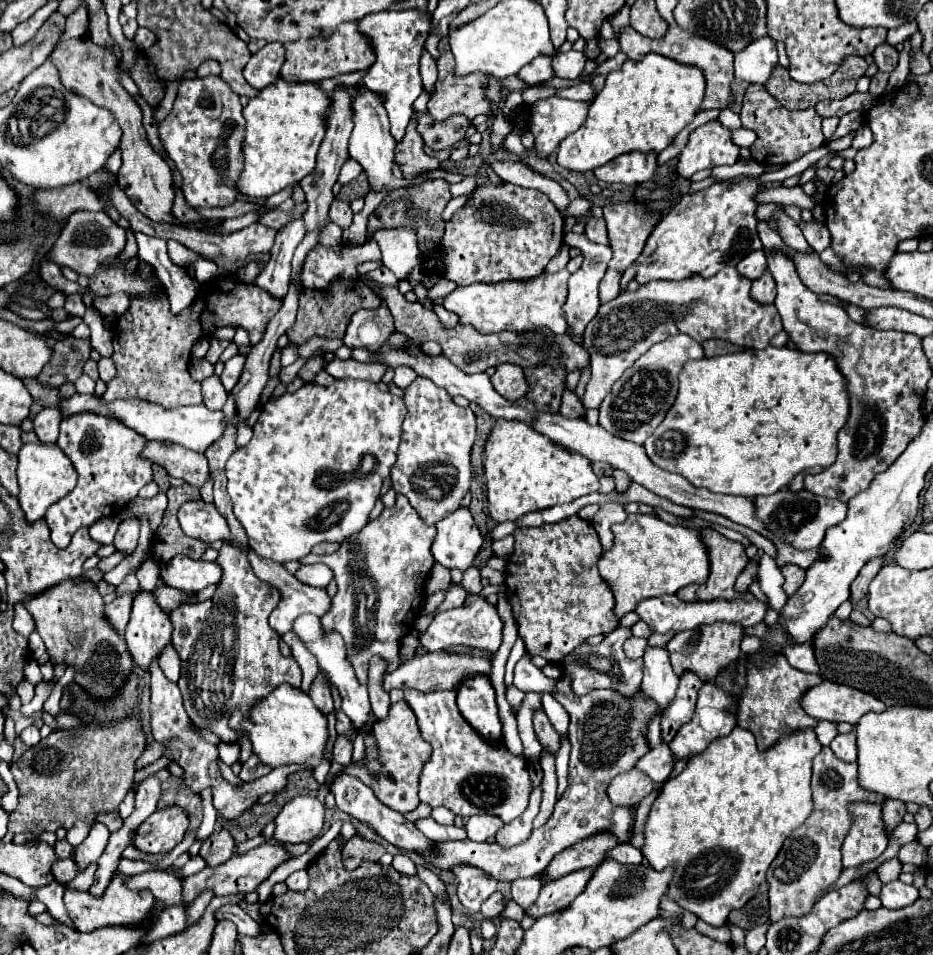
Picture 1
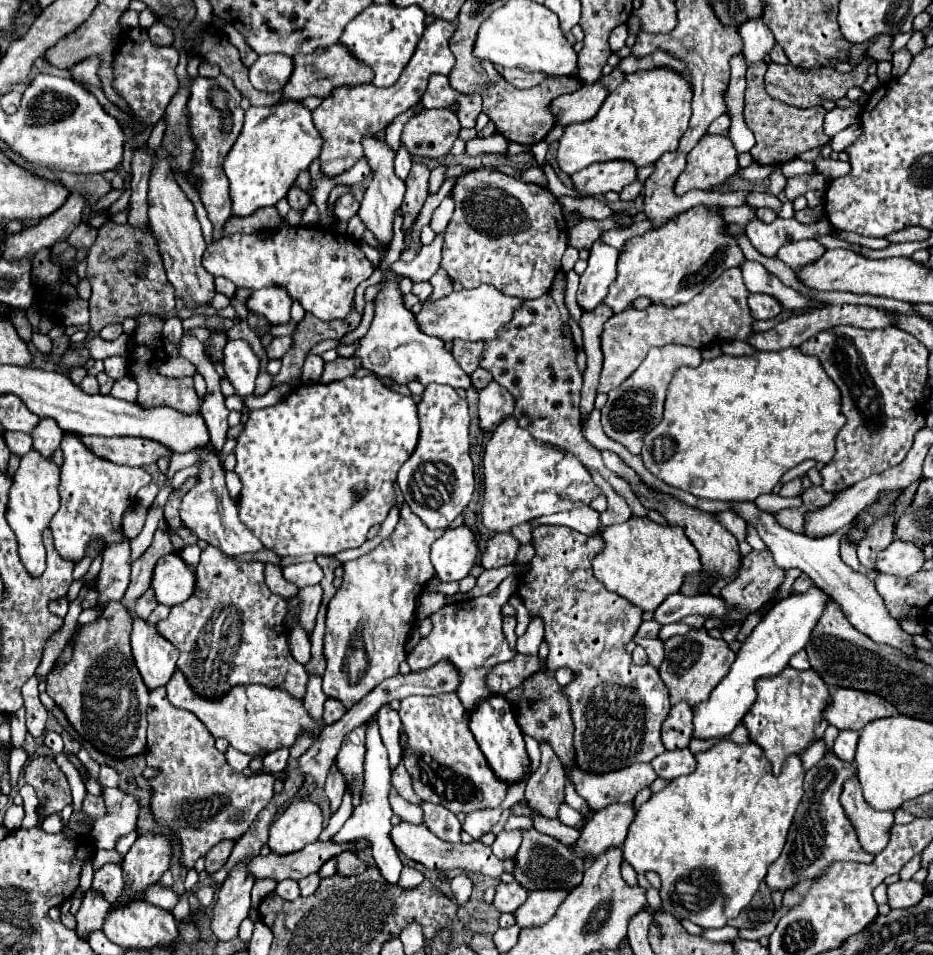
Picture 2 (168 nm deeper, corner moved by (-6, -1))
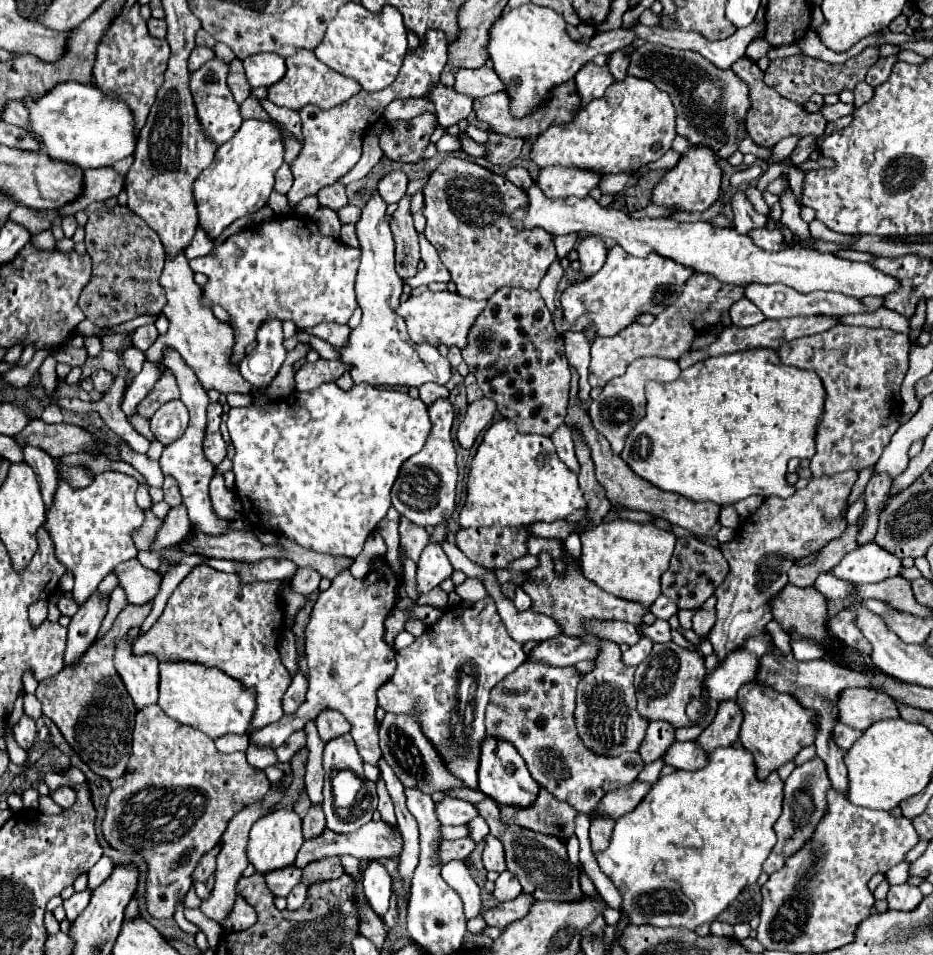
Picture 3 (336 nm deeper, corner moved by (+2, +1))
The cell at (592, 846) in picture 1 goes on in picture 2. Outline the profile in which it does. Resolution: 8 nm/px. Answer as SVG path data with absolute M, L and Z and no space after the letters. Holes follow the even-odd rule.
M634 801L630 803L612 803L600 811L594 811L578 843L572 847L580 857L600 855L608 847L620 847L624 843L630 823L636 817Z

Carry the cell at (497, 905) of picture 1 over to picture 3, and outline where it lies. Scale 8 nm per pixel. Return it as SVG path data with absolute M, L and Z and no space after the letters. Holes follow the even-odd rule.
M504 871L504 873L500 873L500 877L496 879L496 883L494 883L496 887L494 887L494 899L498 901L498 903L504 903L504 901L512 901L512 899L516 899L520 893L522 893L522 889L520 889L520 883L516 881L516 877L512 875L512 873L508 873L508 871Z

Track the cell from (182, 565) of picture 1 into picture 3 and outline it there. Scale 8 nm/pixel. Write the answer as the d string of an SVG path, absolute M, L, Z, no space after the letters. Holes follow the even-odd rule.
M138 559L124 561L124 565L116 567L116 573L120 575L120 585L124 587L132 605L150 603L160 593L162 575L154 569L144 567Z

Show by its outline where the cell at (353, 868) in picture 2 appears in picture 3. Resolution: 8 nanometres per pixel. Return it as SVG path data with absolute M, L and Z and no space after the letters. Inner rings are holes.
M324 857L318 861L312 861L308 867L304 867L302 883L310 885L312 881L326 881L326 879L338 879L344 875L344 867L340 865L338 857Z

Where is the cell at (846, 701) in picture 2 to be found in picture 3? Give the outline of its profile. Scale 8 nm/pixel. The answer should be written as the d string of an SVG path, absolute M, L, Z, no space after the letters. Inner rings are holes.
M868 687L844 689L838 697L838 721L852 729L866 731L880 719L898 717L898 709L886 693L872 691Z

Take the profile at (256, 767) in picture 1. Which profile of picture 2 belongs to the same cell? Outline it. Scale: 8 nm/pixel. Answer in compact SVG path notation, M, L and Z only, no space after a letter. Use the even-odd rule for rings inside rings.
M282 747L282 749L276 749L276 751L272 751L272 753L268 753L268 755L264 757L264 767L266 767L268 771L272 771L272 773L284 771L286 761L288 761L288 749Z

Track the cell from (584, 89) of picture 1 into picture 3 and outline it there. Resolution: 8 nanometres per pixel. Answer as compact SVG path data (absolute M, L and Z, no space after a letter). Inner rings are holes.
M620 49L620 51L614 51L612 57L608 59L608 71L612 73L612 77L616 81L622 81L626 77L626 69L628 69L628 55Z

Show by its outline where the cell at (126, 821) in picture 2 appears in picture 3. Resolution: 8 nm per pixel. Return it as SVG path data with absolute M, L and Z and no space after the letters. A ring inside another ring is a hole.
M86 887L84 891L78 891L74 893L70 899L64 901L64 909L66 909L66 919L72 923L76 921L76 917L88 907L90 903L90 897L92 897L92 891Z

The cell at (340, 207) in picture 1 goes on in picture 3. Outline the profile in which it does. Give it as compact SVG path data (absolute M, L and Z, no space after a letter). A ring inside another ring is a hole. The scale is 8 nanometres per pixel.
M334 183L330 187L320 189L316 197L318 197L320 205L330 207L334 211L338 211L338 209L342 209L342 207L348 205L348 199L346 199L346 193L344 193L344 185L342 183Z

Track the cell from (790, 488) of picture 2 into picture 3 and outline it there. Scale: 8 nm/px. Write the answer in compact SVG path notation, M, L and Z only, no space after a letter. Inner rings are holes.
M748 349L744 353L730 353L730 355L718 355L710 359L702 359L696 365L690 365L680 373L680 377L672 383L658 383L650 381L646 385L646 397L648 397L648 409L646 417L636 423L636 427L630 431L626 439L626 447L622 451L622 459L630 465L630 469L640 475L642 479L650 481L652 485L680 493L692 501L712 501L718 505L734 505L736 501L742 501L750 495L760 495L760 497L770 497L774 495L782 499L792 496L795 486L786 483L786 467L792 457L800 459L810 459L812 453L816 453L816 425L820 425L820 417L824 417L824 385L816 373L806 371L806 369L796 369L790 365L784 365L778 357L776 349Z

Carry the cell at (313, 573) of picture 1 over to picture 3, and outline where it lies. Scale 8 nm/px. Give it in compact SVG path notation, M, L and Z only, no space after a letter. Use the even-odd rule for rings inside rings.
M262 559L258 563L246 563L238 575L244 581L288 581L294 579L298 565L290 559Z

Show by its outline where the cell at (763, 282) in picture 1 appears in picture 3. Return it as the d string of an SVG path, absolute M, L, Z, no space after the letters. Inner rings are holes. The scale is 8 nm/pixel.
M746 297L736 301L730 309L730 317L732 317L732 323L736 327L750 327L750 325L756 325L756 323L762 323L766 317L760 313L760 309L756 305L752 305Z

